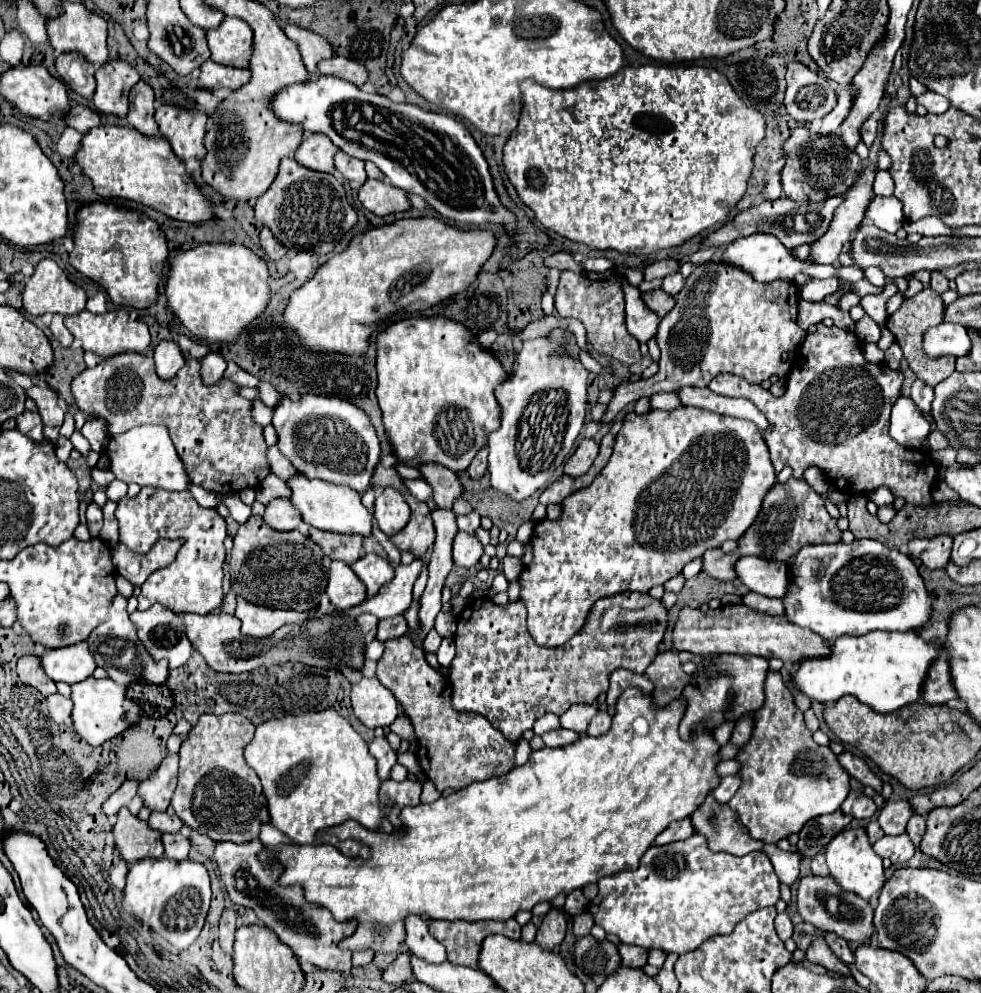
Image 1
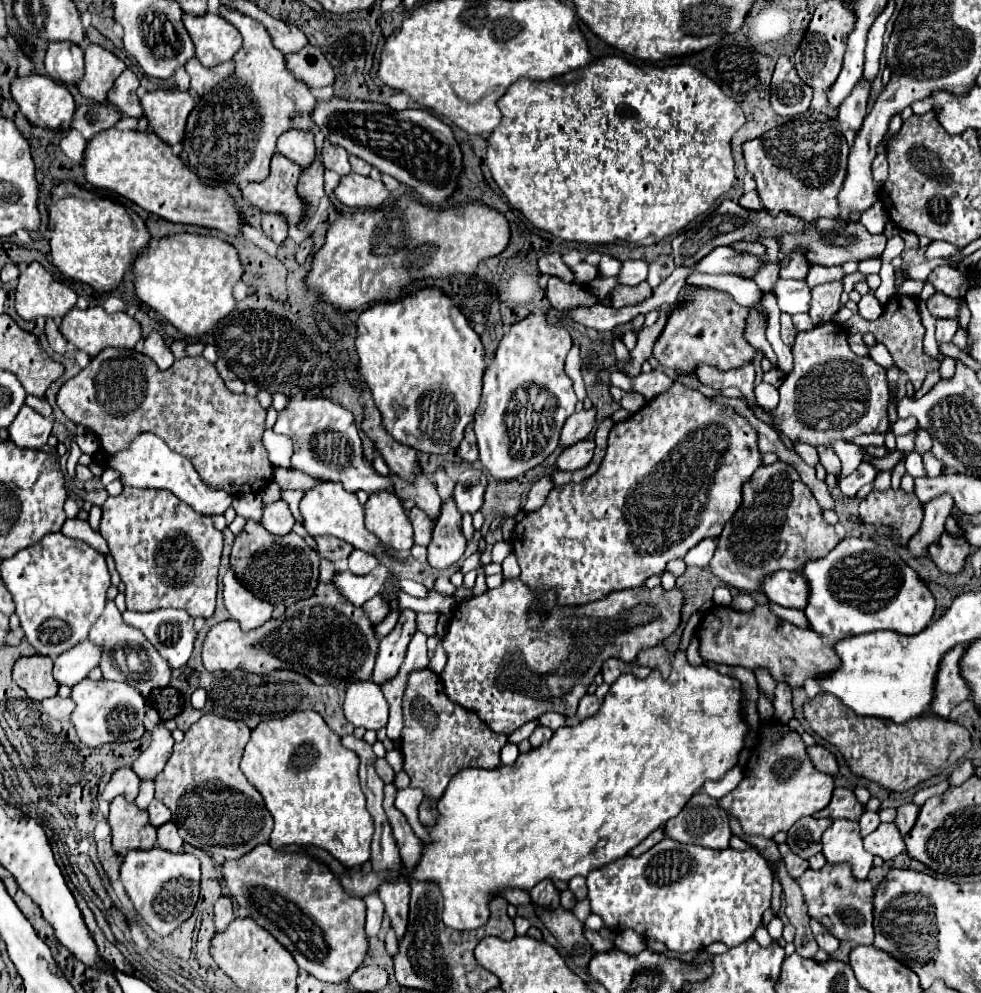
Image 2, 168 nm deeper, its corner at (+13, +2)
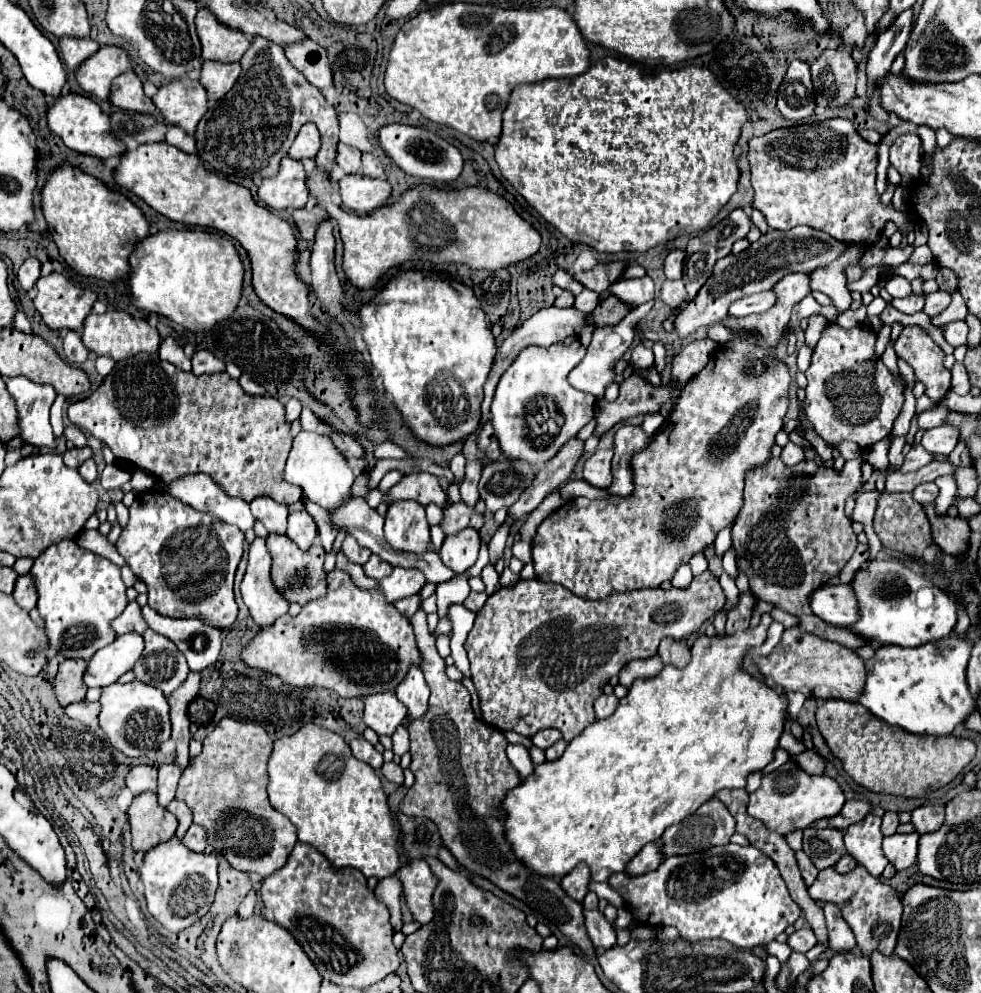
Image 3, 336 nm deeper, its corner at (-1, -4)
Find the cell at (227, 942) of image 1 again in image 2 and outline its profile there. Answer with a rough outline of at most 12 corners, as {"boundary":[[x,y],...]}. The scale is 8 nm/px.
{"boundary":[[221,896],[215,904],[215,932],[233,920],[233,900]]}

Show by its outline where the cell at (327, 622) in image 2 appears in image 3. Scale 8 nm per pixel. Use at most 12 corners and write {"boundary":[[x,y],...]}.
{"boundary":[[337,568],[241,656],[291,686],[395,692],[409,620]]}

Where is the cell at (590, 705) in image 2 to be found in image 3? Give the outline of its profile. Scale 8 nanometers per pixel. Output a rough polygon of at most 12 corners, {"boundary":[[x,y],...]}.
{"boundary":[[603,694],[595,702],[597,720],[611,716],[617,708],[617,696]]}

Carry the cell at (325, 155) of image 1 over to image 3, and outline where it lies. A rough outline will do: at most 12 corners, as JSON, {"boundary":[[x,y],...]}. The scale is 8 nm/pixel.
{"boundary":[[315,124],[299,130],[289,156],[315,158],[319,130]]}

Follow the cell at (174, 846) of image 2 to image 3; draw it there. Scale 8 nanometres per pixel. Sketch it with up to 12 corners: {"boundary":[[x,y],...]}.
{"boundary":[[193,824],[183,844],[193,852],[205,852],[207,834]]}

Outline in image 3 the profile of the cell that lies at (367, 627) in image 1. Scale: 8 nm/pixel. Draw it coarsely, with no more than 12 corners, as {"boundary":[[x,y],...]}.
{"boundary":[[421,596],[395,602],[395,608],[411,618],[421,606]]}

